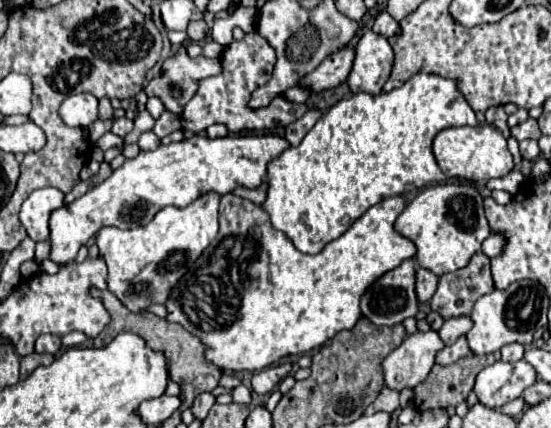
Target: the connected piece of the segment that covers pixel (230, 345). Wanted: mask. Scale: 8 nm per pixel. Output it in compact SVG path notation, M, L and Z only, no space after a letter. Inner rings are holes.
M228 193L220 201L220 231L216 239L196 259L166 301L168 321L180 323L200 337L206 345L206 359L224 371L262 371L286 355L304 355L322 347L332 335L344 329L350 331L358 323L362 317L360 297L380 275L416 255L416 245L394 229L394 221L404 207L406 199L402 195L388 197L370 207L342 237L328 243L322 253L306 255L282 231L270 225L268 213L260 205Z

